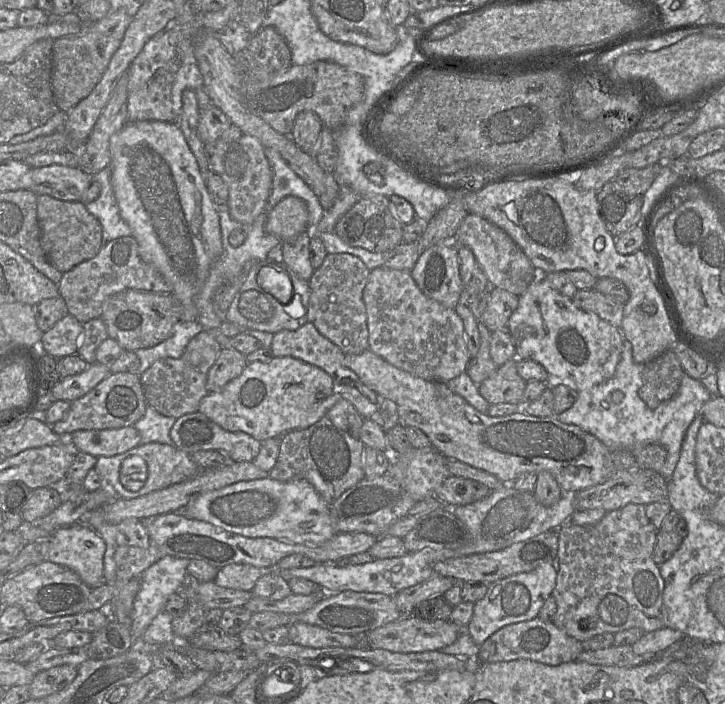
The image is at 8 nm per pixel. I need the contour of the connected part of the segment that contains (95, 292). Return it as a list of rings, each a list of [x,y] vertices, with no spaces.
[[[132,235],[104,243],[95,257],[63,273],[58,288],[68,314],[82,323],[83,328],[84,323],[101,316],[103,303],[108,297],[125,289],[172,294],[172,286],[152,265],[141,259],[137,241]]]

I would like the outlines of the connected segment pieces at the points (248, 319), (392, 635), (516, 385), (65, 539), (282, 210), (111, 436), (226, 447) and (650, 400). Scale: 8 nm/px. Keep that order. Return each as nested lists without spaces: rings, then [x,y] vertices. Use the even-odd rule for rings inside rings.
[[[266,259],[255,264],[248,272],[247,277],[239,291],[236,293],[226,313],[225,320],[230,323],[246,327],[251,330],[259,330],[275,334],[282,330],[296,330],[308,322],[308,305],[310,298],[309,282],[300,278],[285,264],[279,264]],[[277,265],[283,268],[289,275],[293,284],[293,297],[288,304],[282,304],[271,293],[265,291],[258,284],[258,272],[262,266]]]
[[[415,615],[387,623],[366,633],[370,648],[410,653],[441,650],[452,644],[463,628],[449,621],[425,621]]]
[[[512,358],[481,382],[478,390],[490,405],[519,404],[524,395],[526,383],[517,372],[517,358]]]
[[[85,523],[55,529],[48,537],[47,559],[73,570],[91,589],[103,583],[104,539]]]
[[[296,196],[283,198],[268,214],[266,230],[281,242],[292,241],[308,229],[308,207]]]
[[[134,426],[103,430],[78,430],[67,436],[79,452],[96,458],[115,456],[140,445],[140,434]]]
[[[200,412],[189,413],[176,419],[170,431],[173,445],[192,455],[201,450],[218,450],[225,453],[234,462],[253,462],[259,454],[261,442],[242,432],[230,432],[221,428]]]
[[[667,350],[644,365],[638,394],[650,409],[655,409],[676,395],[684,374],[675,353]]]

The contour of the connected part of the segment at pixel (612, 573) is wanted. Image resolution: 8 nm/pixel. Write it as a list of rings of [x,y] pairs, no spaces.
[[[628,504],[620,509],[607,512],[600,521],[592,525],[576,526],[567,523],[564,524],[558,533],[557,560],[559,562],[559,570],[556,571],[556,583],[551,593],[557,604],[557,610],[553,617],[553,623],[567,635],[577,639],[580,642],[603,633],[615,634],[631,628],[639,628],[645,633],[648,633],[664,627],[662,605],[665,583],[660,575],[659,566],[653,561],[653,552],[657,540],[657,531],[658,530],[647,518],[645,506],[639,504]]]

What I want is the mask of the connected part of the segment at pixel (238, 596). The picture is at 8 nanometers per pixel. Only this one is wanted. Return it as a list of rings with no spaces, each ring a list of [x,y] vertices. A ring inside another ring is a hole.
[[[214,581],[200,582],[198,597],[206,610],[243,606],[254,595],[252,591],[235,590],[218,586]]]

